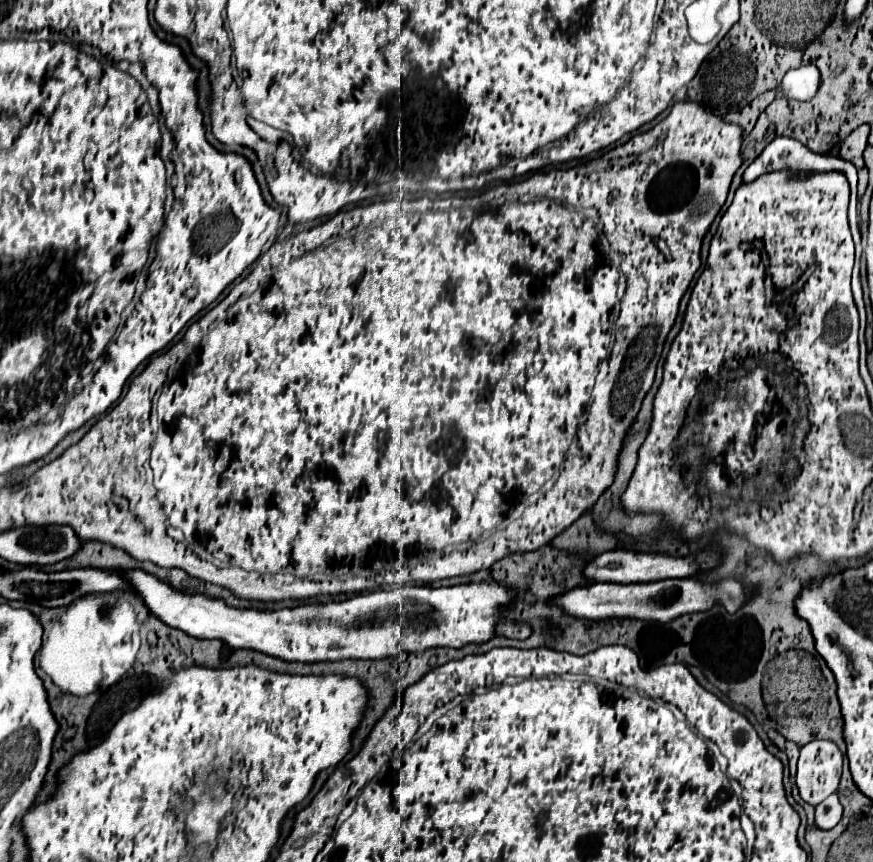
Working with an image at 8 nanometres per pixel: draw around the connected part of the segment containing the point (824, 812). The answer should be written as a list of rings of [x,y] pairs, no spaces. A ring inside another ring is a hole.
[[[836,794],[828,796],[822,804],[816,806],[816,826],[820,830],[832,830],[842,818],[842,804]]]

